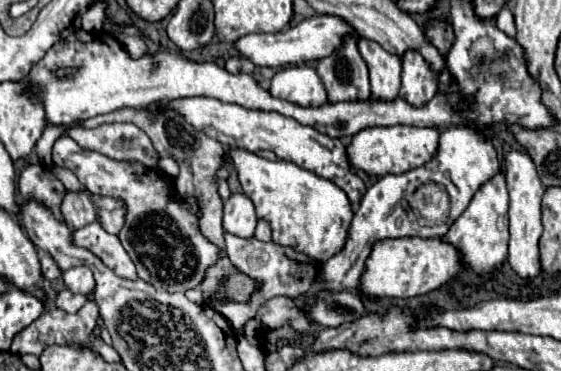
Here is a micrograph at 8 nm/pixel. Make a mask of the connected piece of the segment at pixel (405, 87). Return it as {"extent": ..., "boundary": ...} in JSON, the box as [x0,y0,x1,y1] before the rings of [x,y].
{"extent":[400,52,436,98],"boundary":[[[406,52],[402,58],[402,88],[400,96],[418,98],[436,94],[436,74],[430,74],[428,64],[418,52]]]}

